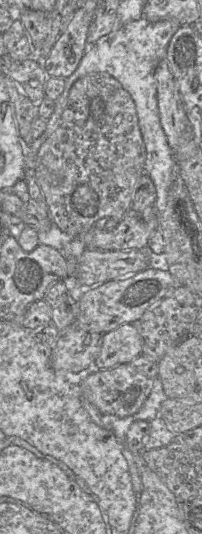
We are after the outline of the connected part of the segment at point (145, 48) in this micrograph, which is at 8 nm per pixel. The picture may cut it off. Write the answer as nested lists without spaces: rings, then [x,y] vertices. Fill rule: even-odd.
[[[141,17],[138,20],[135,21],[131,21],[128,22],[124,25],[120,25],[119,28],[117,30],[113,30],[110,34],[108,34],[107,36],[104,36],[102,38],[100,38],[96,43],[89,45],[85,54],[83,55],[79,66],[77,67],[77,69],[74,71],[73,74],[71,74],[68,78],[65,79],[66,83],[65,83],[65,88],[63,93],[59,96],[59,98],[55,101],[55,109],[53,114],[51,115],[51,117],[47,120],[47,125],[46,125],[46,129],[43,132],[43,134],[38,137],[36,140],[34,140],[33,142],[31,142],[29,145],[27,143],[23,143],[23,152],[25,155],[25,159],[26,159],[26,169],[34,169],[36,167],[36,156],[37,153],[41,147],[41,145],[44,143],[44,141],[46,141],[48,139],[48,137],[55,131],[56,127],[58,126],[58,123],[60,121],[60,118],[66,108],[67,105],[67,101],[68,101],[68,96],[70,93],[70,89],[71,87],[74,85],[74,83],[81,77],[91,74],[91,73],[107,73],[111,76],[113,76],[115,79],[117,79],[122,87],[131,95],[134,103],[135,103],[135,107],[136,107],[136,113],[137,113],[137,117],[138,117],[138,125],[139,125],[139,129],[141,131],[142,134],[142,139],[145,145],[145,149],[146,149],[146,159],[145,159],[145,163],[144,163],[144,172],[147,173],[150,178],[152,179],[154,185],[155,185],[155,189],[156,189],[156,201],[155,201],[155,209],[158,212],[158,228],[159,228],[159,222],[160,222],[160,216],[162,216],[165,206],[166,206],[166,202],[167,202],[167,193],[168,193],[168,189],[174,179],[174,173],[176,172],[176,160],[174,158],[173,152],[168,144],[167,141],[167,137],[165,135],[165,132],[163,130],[162,124],[161,124],[161,120],[160,120],[160,114],[159,114],[159,109],[158,109],[158,101],[157,101],[157,84],[156,84],[156,78],[155,78],[155,71],[156,68],[158,66],[158,64],[160,63],[161,60],[166,58],[166,52],[167,52],[167,47],[169,45],[169,42],[171,41],[173,35],[177,32],[177,30],[181,27],[182,25],[180,25],[180,23],[177,20],[172,20],[172,19],[168,19],[168,20],[161,20],[158,22],[150,22],[148,20],[146,20],[145,18]]]

